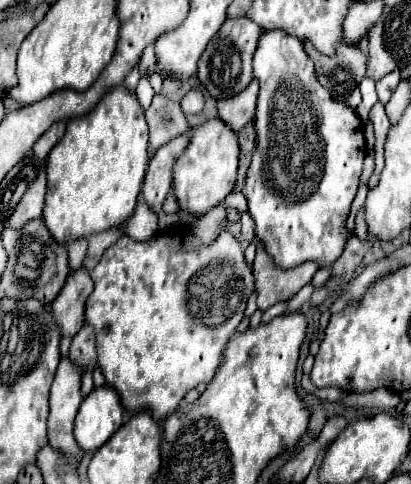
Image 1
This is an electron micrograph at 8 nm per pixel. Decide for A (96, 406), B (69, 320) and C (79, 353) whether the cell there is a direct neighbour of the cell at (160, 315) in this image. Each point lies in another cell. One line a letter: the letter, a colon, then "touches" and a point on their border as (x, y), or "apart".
A: touches (117, 395)
B: touches (88, 295)
C: touches (94, 340)

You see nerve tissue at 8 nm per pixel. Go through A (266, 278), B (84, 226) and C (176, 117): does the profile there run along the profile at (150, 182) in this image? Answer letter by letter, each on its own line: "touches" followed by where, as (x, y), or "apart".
A: apart
B: touches (144, 177)
C: touches (167, 142)

